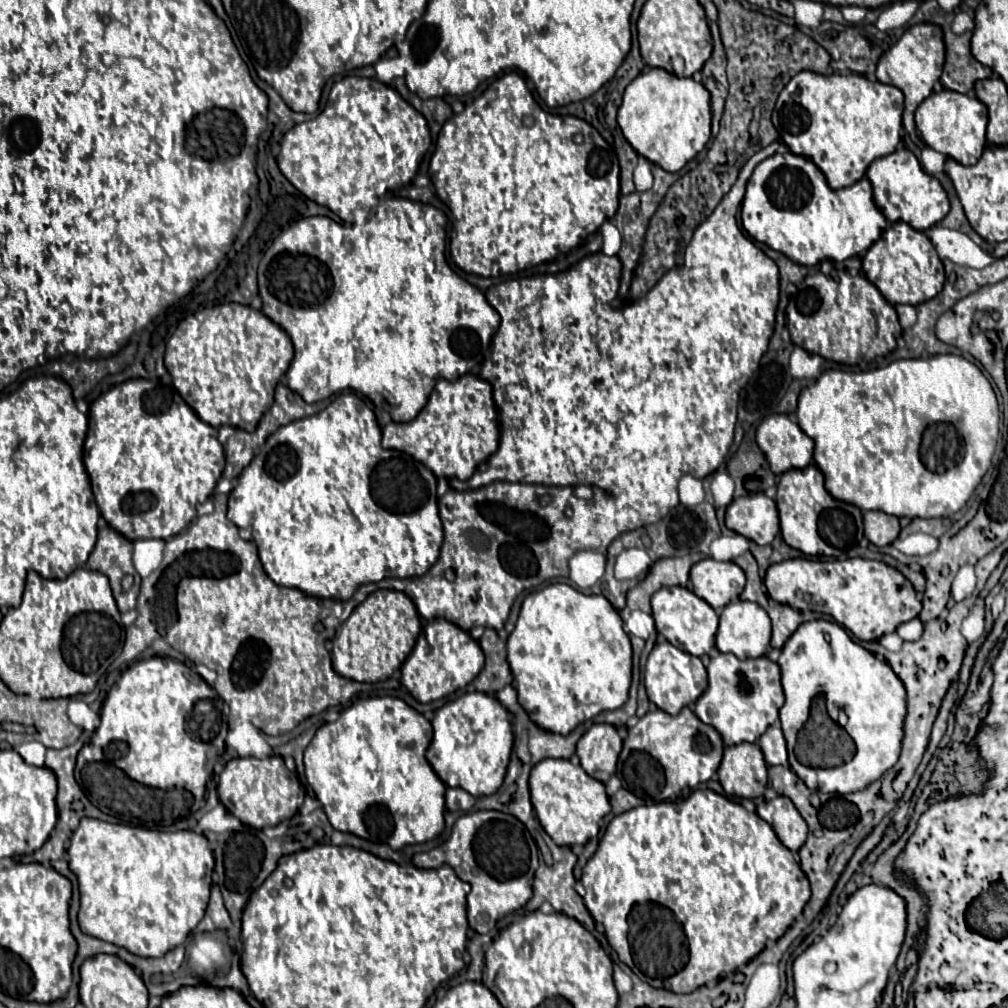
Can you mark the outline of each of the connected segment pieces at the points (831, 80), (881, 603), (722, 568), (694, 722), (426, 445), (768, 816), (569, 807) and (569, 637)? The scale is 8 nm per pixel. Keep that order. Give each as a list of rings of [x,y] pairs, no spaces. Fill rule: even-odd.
[[[803,71],[797,73],[779,93],[771,121],[779,131],[781,141],[789,147],[789,151],[815,163],[817,169],[825,175],[827,185],[837,191],[859,181],[875,159],[895,151],[897,143],[901,141],[901,127],[903,127],[901,113],[903,113],[903,93],[893,85],[885,85],[879,81],[873,83],[857,73],[821,75],[821,73]]]
[[[847,558],[845,560],[827,559],[787,559],[781,563],[775,563],[765,573],[765,587],[769,597],[777,603],[789,605],[793,609],[811,609],[817,613],[825,613],[833,617],[839,625],[849,629],[857,639],[861,641],[875,641],[887,633],[893,633],[899,623],[911,621],[921,611],[921,601],[917,597],[917,591],[913,585],[893,567],[879,563],[877,560],[863,558]]]
[[[701,559],[691,567],[691,583],[697,597],[703,597],[713,609],[721,611],[743,591],[743,569],[735,563]]]
[[[653,707],[647,715],[639,719],[635,727],[629,729],[627,739],[623,741],[623,751],[619,755],[619,779],[627,791],[633,795],[647,799],[647,801],[667,801],[667,799],[677,799],[681,797],[687,789],[693,791],[699,783],[705,783],[711,779],[711,775],[717,771],[719,763],[723,757],[723,741],[719,737],[717,741],[717,731],[711,725],[705,725],[695,717],[695,713],[685,707],[677,715],[669,715],[657,707]]]
[[[463,375],[457,381],[437,381],[423,411],[409,423],[389,423],[382,429],[382,447],[403,451],[423,461],[437,477],[469,479],[479,463],[499,447],[497,409],[491,385],[475,375]]]
[[[775,797],[771,801],[757,803],[757,813],[773,827],[775,835],[787,849],[797,851],[805,843],[807,823],[787,797]]]
[[[543,759],[535,765],[529,775],[529,789],[537,819],[557,845],[585,845],[589,839],[597,837],[599,821],[611,811],[603,783],[589,777],[581,765],[573,765],[567,759]]]
[[[551,583],[523,599],[515,629],[507,639],[507,663],[513,673],[519,705],[523,705],[535,725],[549,733],[571,733],[571,729],[601,711],[619,709],[629,697],[631,643],[623,631],[619,611],[603,595],[583,595],[567,583]]]

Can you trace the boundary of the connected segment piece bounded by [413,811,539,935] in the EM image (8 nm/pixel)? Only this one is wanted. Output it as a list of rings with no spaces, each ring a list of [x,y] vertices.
[[[471,811],[455,821],[447,843],[429,853],[415,853],[413,865],[421,869],[451,865],[457,877],[471,885],[467,901],[469,927],[485,935],[501,917],[521,909],[533,897],[531,881],[539,865],[537,855],[537,845],[519,819],[501,811]]]

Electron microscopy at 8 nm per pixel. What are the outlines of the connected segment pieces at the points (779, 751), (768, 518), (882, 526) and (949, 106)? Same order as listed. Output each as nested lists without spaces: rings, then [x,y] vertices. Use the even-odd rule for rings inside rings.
[[[773,723],[767,729],[767,733],[763,733],[763,737],[759,739],[759,747],[761,747],[765,761],[769,765],[789,767],[789,763],[787,763],[787,743],[785,743],[785,737],[783,737],[779,723]]]
[[[765,493],[737,497],[727,507],[725,525],[757,545],[769,545],[779,533],[775,501]]]
[[[865,511],[863,523],[865,523],[865,537],[877,547],[891,545],[899,535],[899,519],[883,511]]]
[[[943,89],[927,97],[915,111],[915,123],[923,141],[931,149],[959,161],[961,165],[975,165],[987,143],[985,141],[987,107],[979,99],[971,99],[951,89]]]

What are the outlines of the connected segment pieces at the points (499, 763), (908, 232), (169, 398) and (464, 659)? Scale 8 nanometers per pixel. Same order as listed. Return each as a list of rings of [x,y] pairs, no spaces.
[[[475,691],[475,693],[465,693],[465,695],[457,697],[455,701],[443,705],[437,713],[434,713],[433,721],[427,720],[431,722],[433,730],[431,747],[427,749],[427,761],[431,763],[431,767],[439,775],[439,779],[445,783],[446,790],[461,787],[467,793],[471,793],[473,797],[483,797],[483,795],[495,793],[499,789],[499,785],[503,783],[511,747],[513,747],[513,729],[509,723],[507,709],[495,697]]]
[[[903,221],[891,223],[885,233],[867,249],[863,257],[863,273],[891,305],[919,305],[923,301],[929,301],[943,289],[945,281],[943,263],[937,257],[929,237]]]
[[[131,379],[115,385],[91,405],[83,463],[99,513],[111,529],[131,541],[169,539],[191,523],[197,507],[213,493],[225,467],[225,453],[217,439],[217,429],[201,421],[173,387],[147,379]]]
[[[435,619],[425,625],[411,655],[401,665],[401,683],[419,703],[429,703],[469,685],[481,671],[483,661],[485,659],[479,643],[473,641],[467,631],[459,629],[457,625],[445,619]]]

